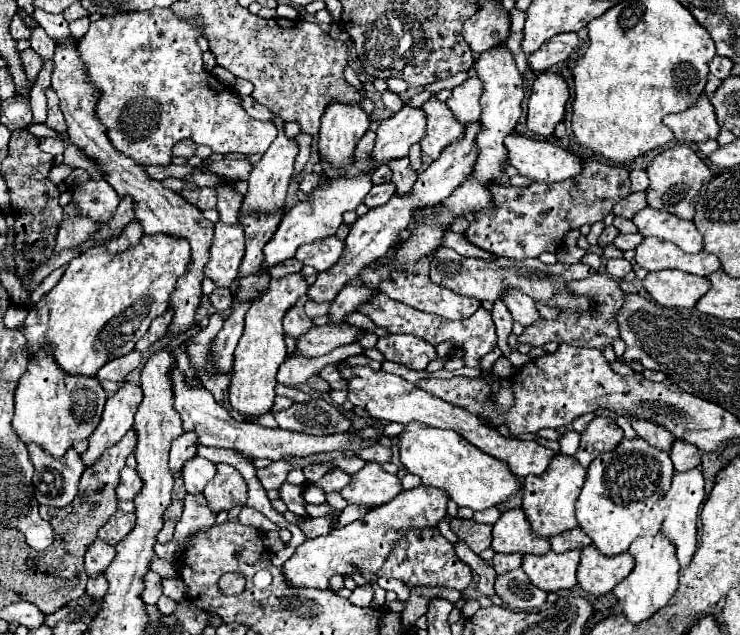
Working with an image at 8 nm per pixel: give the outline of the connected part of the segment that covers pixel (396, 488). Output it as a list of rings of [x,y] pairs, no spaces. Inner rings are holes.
[[[367,462],[357,474],[351,474],[351,482],[341,490],[343,498],[351,504],[381,506],[393,500],[403,490],[397,474],[389,474],[377,462]]]

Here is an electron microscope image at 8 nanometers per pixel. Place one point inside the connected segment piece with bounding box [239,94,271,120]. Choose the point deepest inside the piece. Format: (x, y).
(252, 107)

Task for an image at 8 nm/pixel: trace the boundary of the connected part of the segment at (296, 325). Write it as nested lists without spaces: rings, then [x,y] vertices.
[[[301,296],[301,298],[295,302],[295,306],[291,306],[291,308],[287,310],[287,314],[285,314],[285,318],[283,318],[283,328],[285,328],[285,332],[287,332],[289,336],[293,336],[293,338],[297,338],[299,334],[305,334],[305,332],[313,326],[311,318],[307,318],[307,314],[303,312],[305,298],[307,298],[307,296]]]

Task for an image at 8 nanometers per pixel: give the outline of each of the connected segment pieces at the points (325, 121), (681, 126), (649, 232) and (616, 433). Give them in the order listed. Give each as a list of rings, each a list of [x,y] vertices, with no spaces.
[[[329,102],[321,118],[319,152],[341,174],[351,166],[353,150],[359,138],[369,130],[369,114],[361,106]]]
[[[705,94],[697,98],[693,106],[679,114],[669,114],[663,118],[663,124],[667,124],[675,138],[681,142],[703,142],[709,138],[717,138],[719,134],[719,124],[715,120],[715,110]]]
[[[643,208],[633,216],[635,226],[641,236],[657,236],[677,244],[685,254],[697,254],[703,250],[701,234],[693,222],[673,216],[669,212],[659,212],[655,208]]]
[[[595,416],[581,434],[575,458],[587,468],[599,454],[613,450],[621,440],[623,440],[623,430],[615,424],[615,420],[605,416]]]

